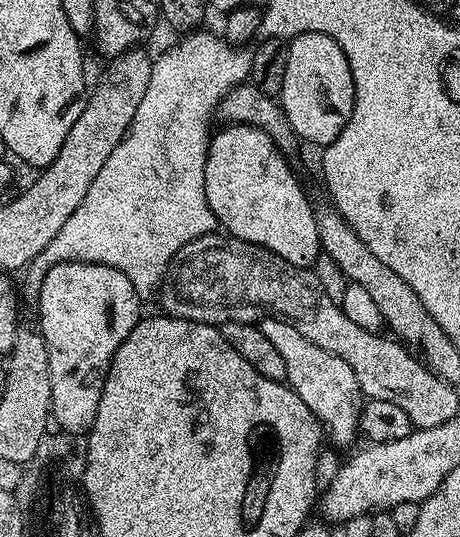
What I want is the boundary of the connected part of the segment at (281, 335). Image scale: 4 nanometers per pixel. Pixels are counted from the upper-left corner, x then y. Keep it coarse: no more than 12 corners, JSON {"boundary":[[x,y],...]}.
{"boundary":[[295,324],[258,327],[288,387],[336,446],[357,439],[362,393],[342,358]]}

